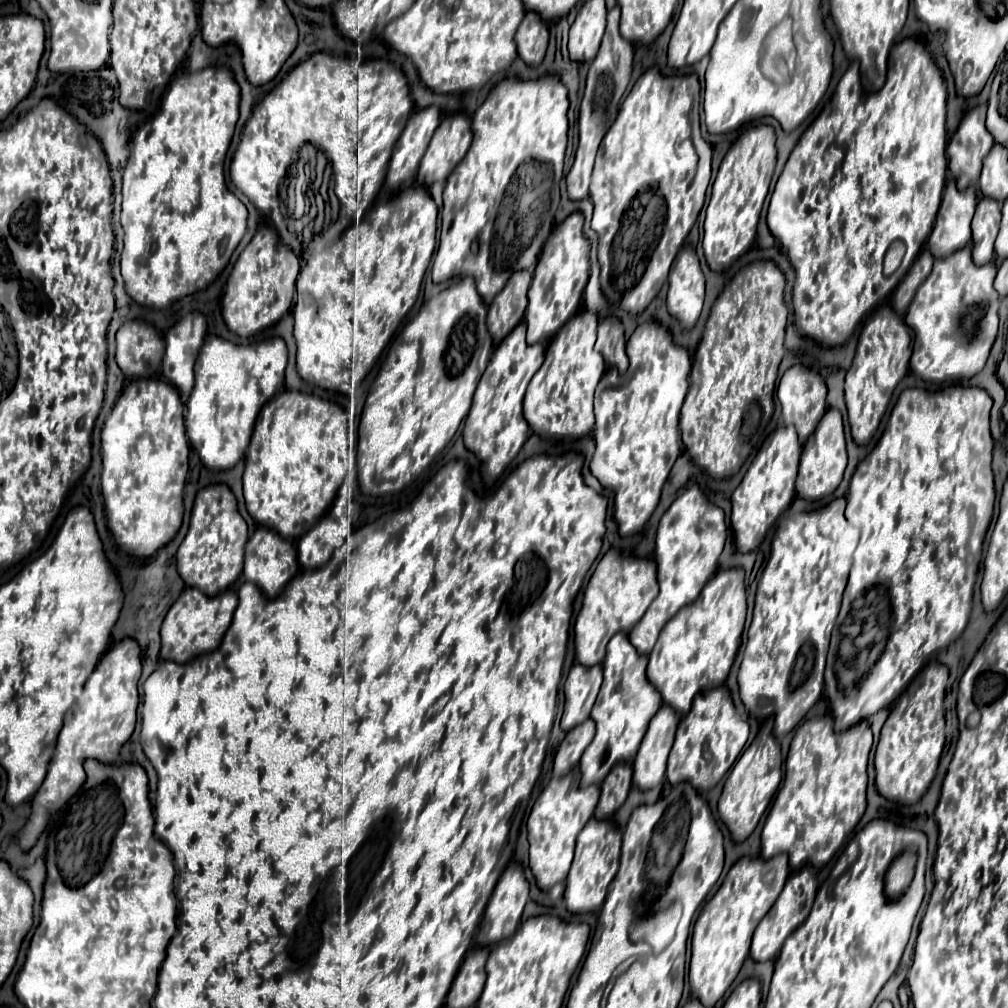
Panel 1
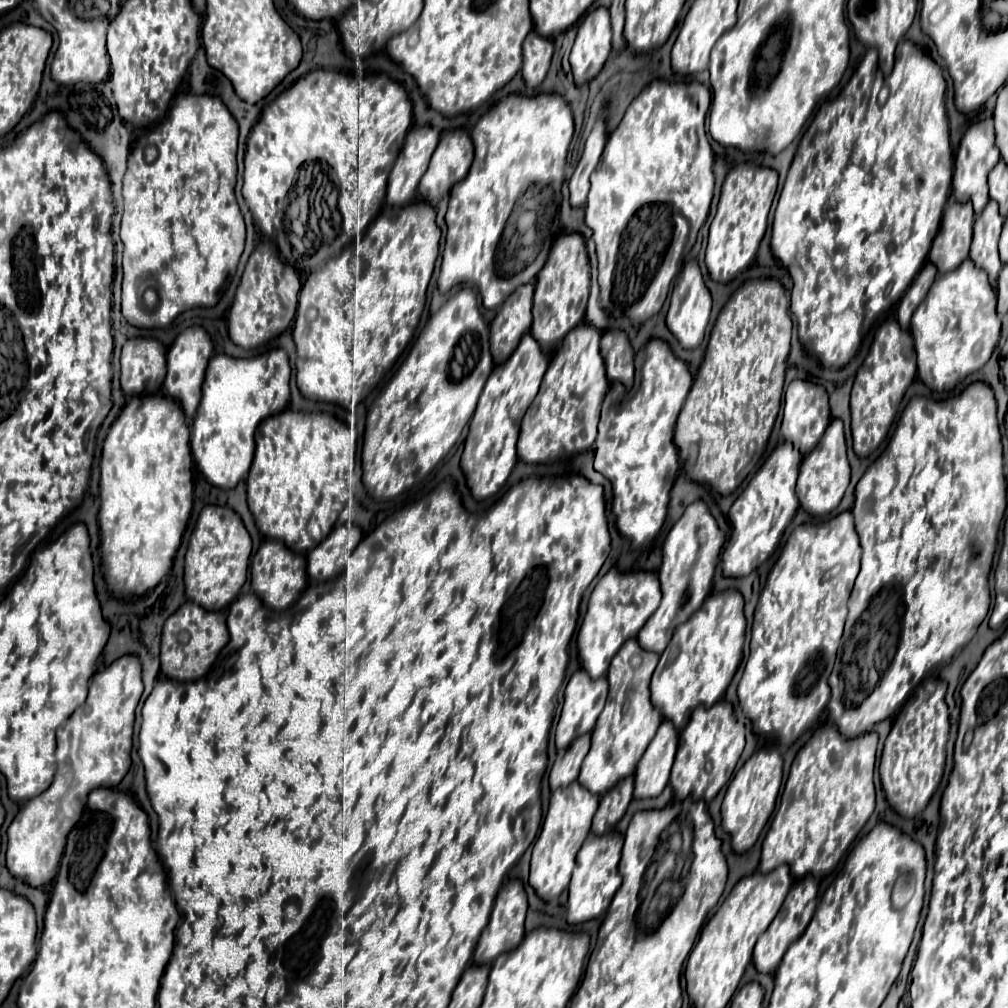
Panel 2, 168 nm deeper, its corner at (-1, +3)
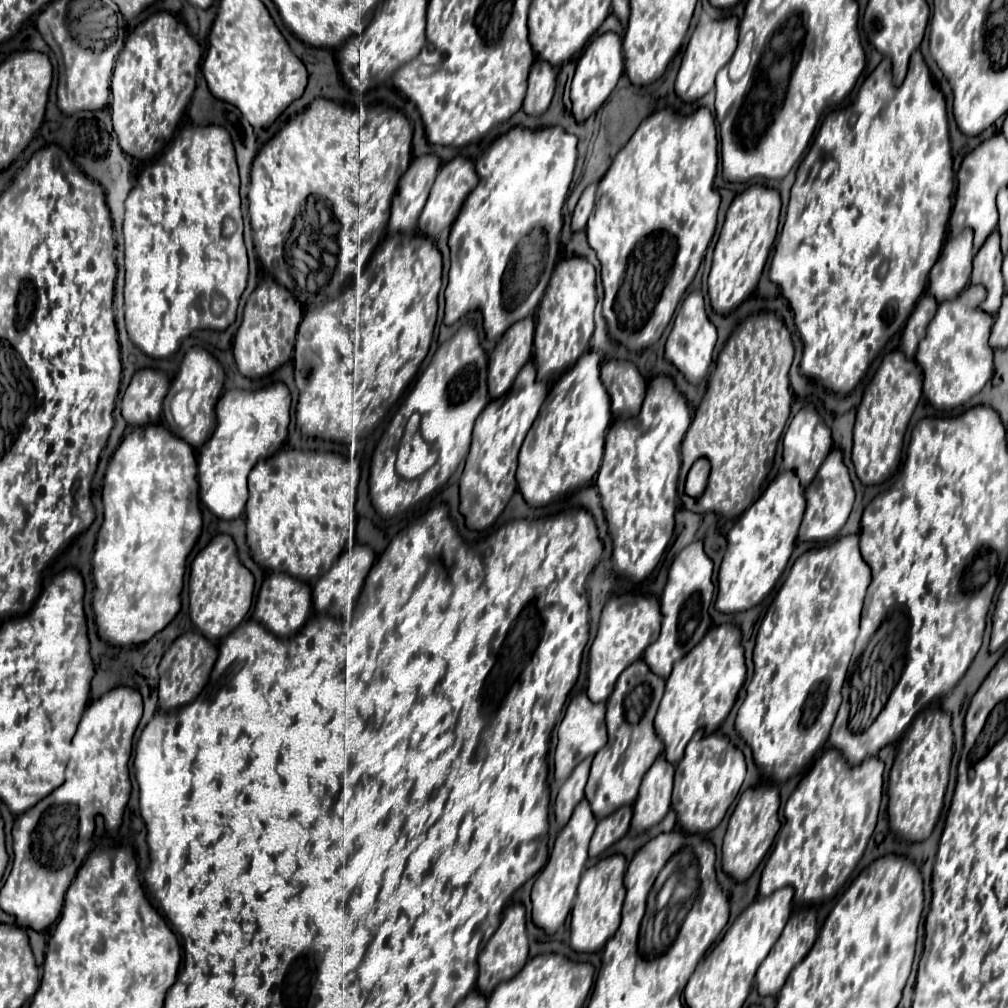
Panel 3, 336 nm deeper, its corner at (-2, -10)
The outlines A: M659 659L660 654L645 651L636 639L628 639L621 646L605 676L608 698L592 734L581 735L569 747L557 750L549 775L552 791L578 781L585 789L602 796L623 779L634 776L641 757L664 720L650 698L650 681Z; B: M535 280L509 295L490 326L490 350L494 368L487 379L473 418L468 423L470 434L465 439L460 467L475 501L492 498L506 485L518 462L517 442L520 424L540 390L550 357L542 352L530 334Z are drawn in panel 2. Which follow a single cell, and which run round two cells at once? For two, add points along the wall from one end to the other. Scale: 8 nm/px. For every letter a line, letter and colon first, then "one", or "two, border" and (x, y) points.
A: two, border (592, 734), (589, 750), (579, 767), (577, 780)
B: two, border (529, 332), (520, 339), (517, 346), (502, 363), (494, 366)

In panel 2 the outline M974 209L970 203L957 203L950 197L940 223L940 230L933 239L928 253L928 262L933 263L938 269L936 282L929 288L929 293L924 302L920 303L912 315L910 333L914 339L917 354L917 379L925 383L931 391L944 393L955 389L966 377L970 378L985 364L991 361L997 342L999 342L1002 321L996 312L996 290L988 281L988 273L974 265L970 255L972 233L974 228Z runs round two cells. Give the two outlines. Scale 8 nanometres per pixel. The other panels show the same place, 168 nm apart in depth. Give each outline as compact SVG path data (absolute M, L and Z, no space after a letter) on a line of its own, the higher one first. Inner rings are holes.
M950 197L940 223L940 230L933 239L931 249L928 253L928 262L937 267L938 274L950 273L957 267L960 267L970 255L970 246L972 243L972 233L974 228L974 209L970 203L957 203L954 198Z
M971 258L950 273L936 275L936 282L913 313L910 323L917 354L917 379L931 391L944 393L988 364L1002 329L996 306L996 290L990 286L988 273L975 266Z

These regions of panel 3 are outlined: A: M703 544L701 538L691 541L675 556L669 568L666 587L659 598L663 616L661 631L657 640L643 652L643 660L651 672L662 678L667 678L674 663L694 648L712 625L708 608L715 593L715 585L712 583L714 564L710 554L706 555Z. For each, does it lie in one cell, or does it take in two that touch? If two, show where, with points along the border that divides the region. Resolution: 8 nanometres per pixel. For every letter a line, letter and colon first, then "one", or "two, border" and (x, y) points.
A: one

